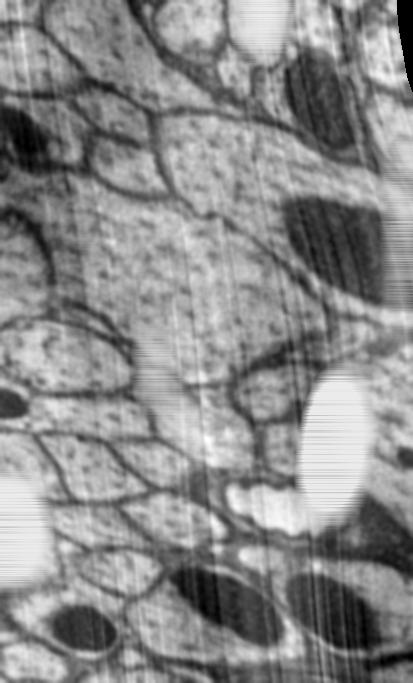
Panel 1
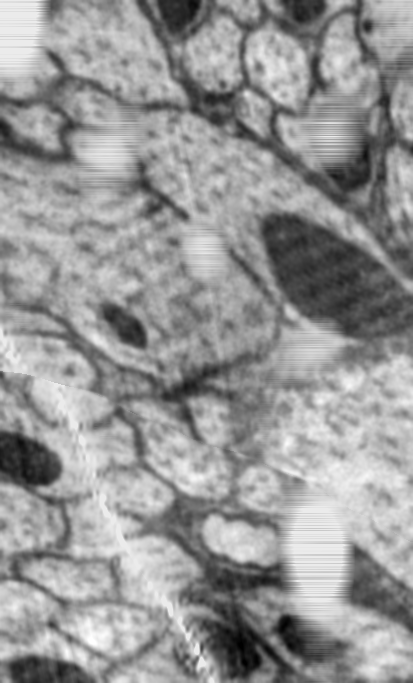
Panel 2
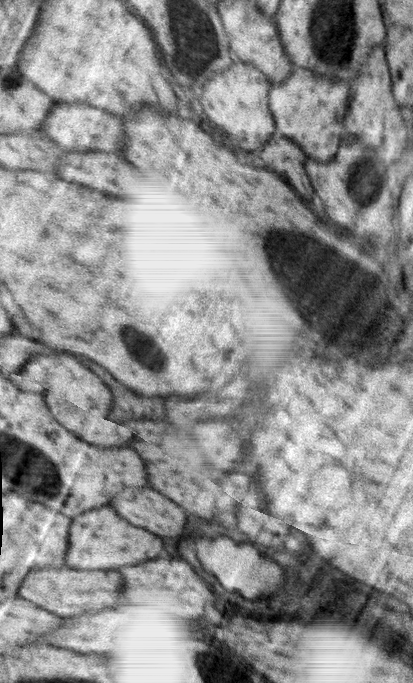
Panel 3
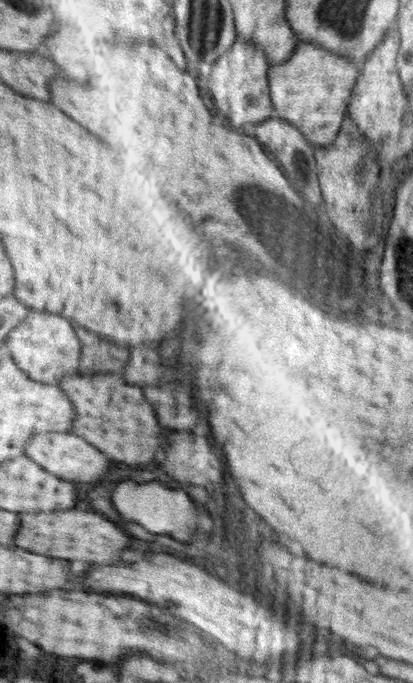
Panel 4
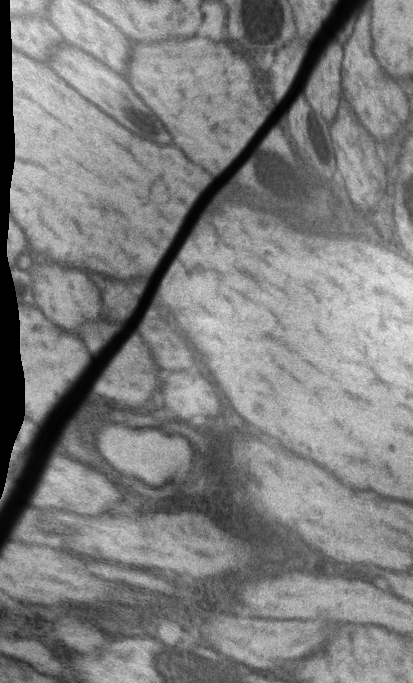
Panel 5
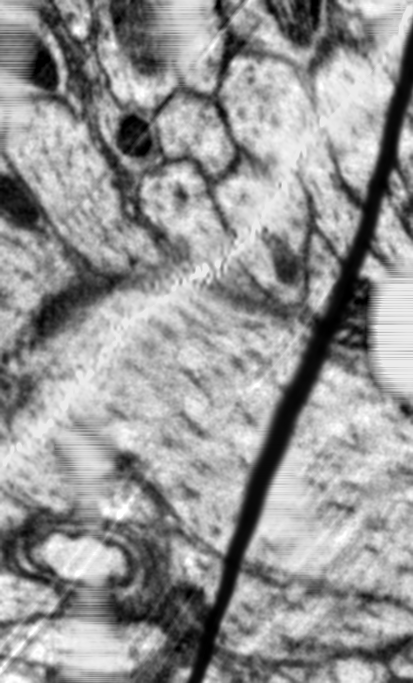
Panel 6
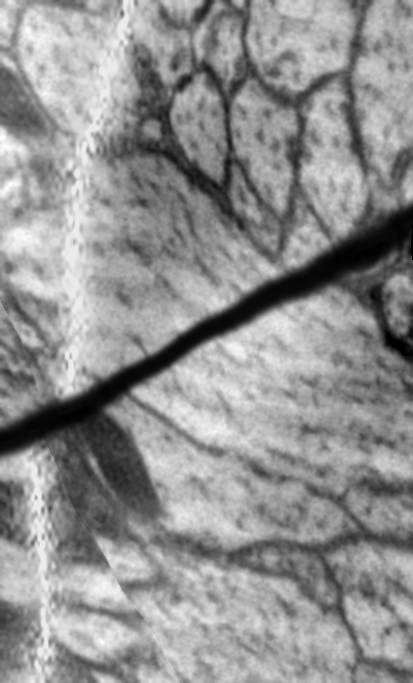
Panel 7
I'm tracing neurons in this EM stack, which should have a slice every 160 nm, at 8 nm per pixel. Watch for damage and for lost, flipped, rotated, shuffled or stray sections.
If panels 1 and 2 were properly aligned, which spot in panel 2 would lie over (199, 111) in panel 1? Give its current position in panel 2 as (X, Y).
(215, 131)

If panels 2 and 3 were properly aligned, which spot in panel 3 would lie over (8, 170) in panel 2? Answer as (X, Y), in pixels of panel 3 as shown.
(35, 213)

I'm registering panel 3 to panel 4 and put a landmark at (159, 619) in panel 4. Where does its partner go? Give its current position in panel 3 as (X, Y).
(211, 668)

